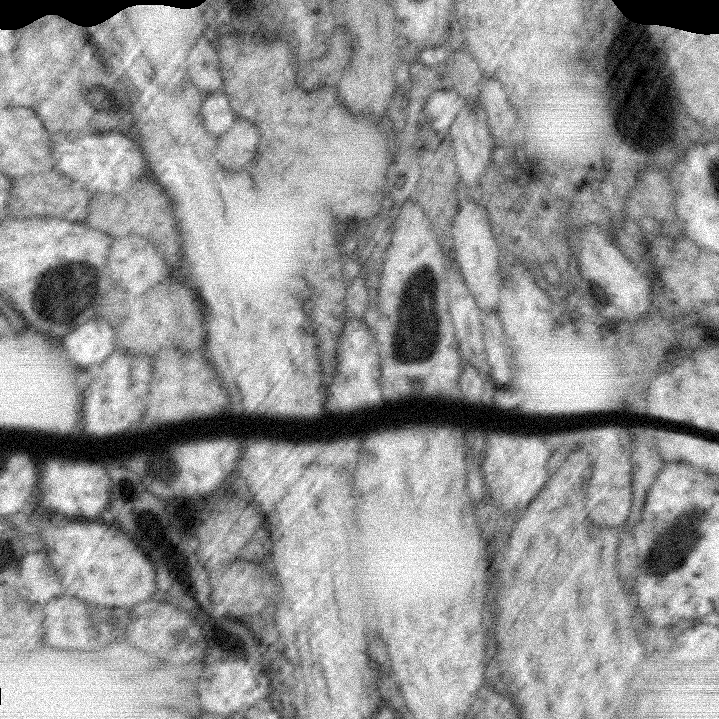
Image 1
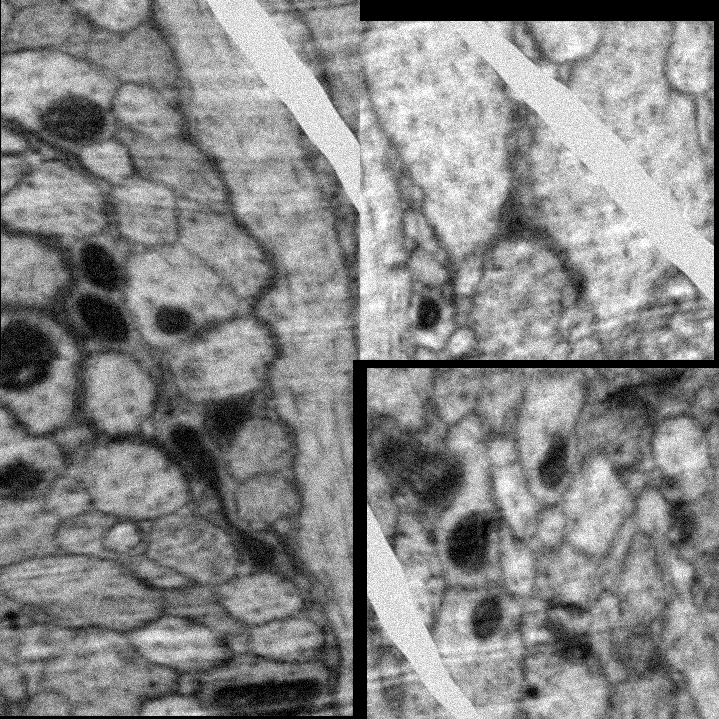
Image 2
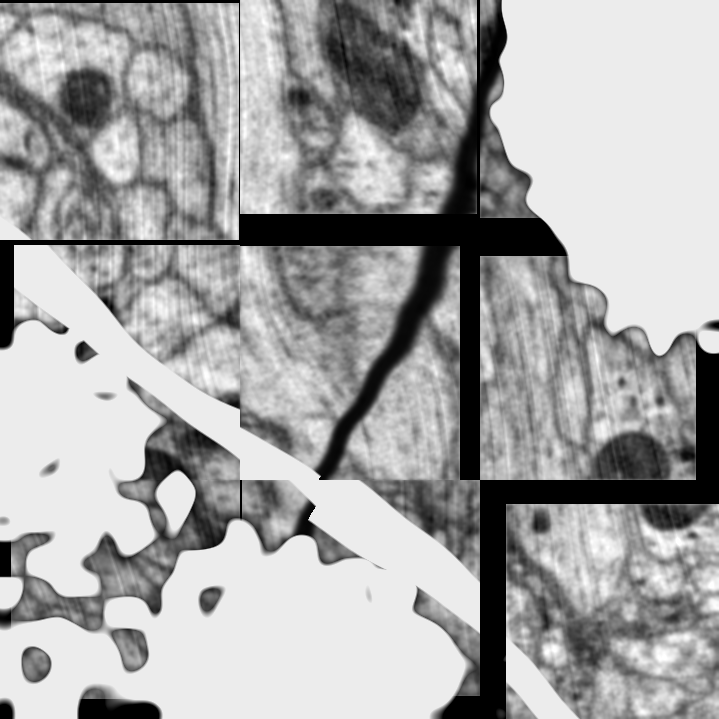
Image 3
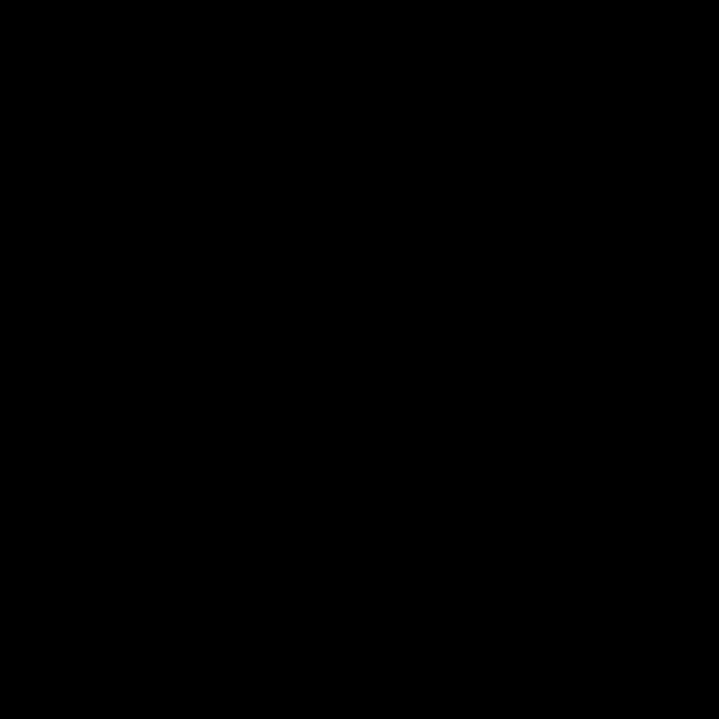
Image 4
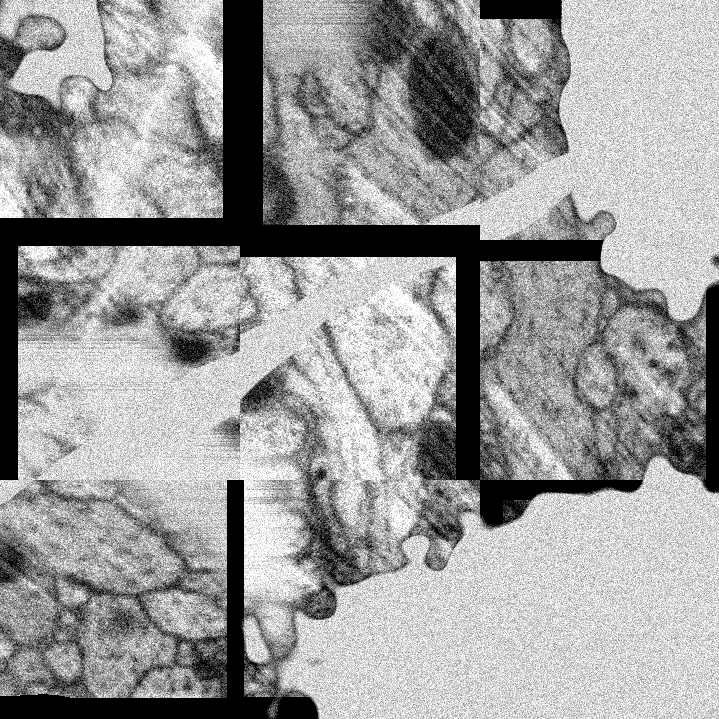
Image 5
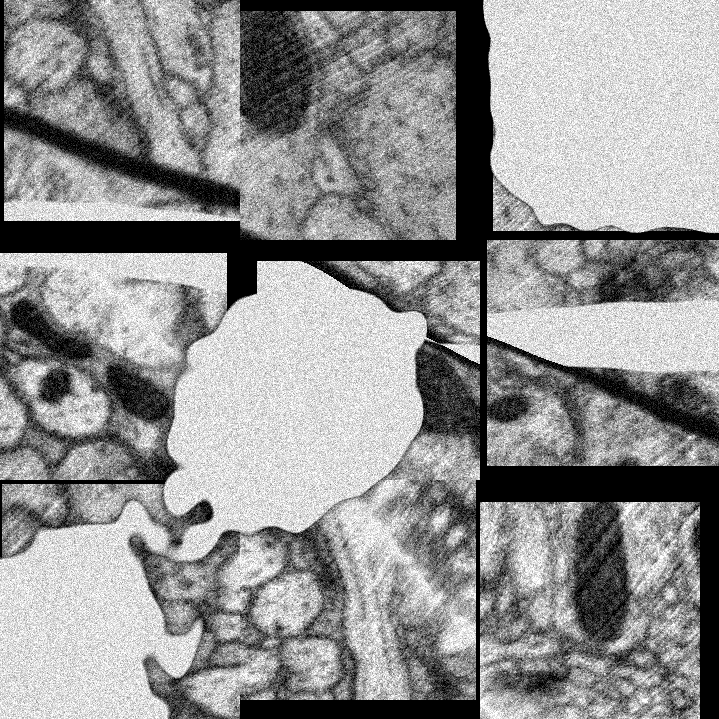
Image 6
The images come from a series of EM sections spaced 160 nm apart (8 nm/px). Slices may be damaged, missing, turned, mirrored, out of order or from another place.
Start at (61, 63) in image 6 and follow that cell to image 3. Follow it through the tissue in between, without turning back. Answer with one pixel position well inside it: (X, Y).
(153, 78)

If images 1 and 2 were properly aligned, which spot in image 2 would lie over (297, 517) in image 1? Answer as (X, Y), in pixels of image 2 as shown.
(312, 444)

